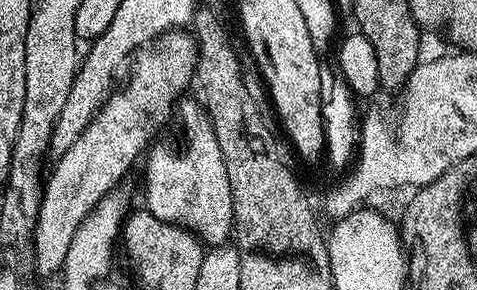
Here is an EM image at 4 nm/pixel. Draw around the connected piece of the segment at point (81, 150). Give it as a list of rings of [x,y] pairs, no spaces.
[[[188,31],[161,33],[155,41],[137,49],[130,61],[132,74],[129,75],[124,89],[117,88],[101,105],[100,110],[93,115],[86,131],[78,135],[74,147],[70,147],[70,151],[59,154],[55,158],[56,166],[53,167],[52,174],[50,169],[43,182],[44,196],[40,198],[40,210],[36,212],[34,265],[48,265],[51,271],[52,265],[57,265],[59,270],[63,270],[66,251],[70,251],[70,243],[74,243],[74,231],[78,231],[86,215],[105,194],[111,192],[117,186],[115,184],[127,175],[128,168],[136,161],[136,156],[140,152],[141,156],[149,148],[153,140],[151,137],[159,131],[160,125],[167,121],[171,113],[173,116],[174,106],[182,97],[180,92],[188,84],[191,86],[196,76],[196,39],[191,32],[184,32]]]

